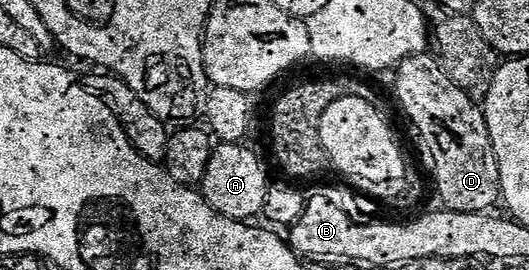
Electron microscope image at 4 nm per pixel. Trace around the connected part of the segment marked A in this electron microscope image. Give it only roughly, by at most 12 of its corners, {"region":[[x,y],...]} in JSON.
{"region":[[218,143],[199,186],[232,220],[265,210],[271,177],[244,143]]}

